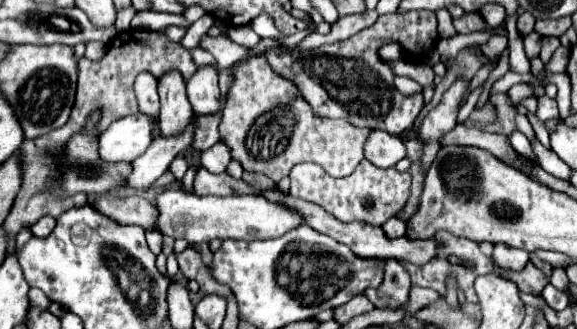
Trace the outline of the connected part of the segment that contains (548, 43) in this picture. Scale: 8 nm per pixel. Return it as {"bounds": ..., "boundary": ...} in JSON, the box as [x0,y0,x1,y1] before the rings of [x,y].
{"bounds":[540,38,560,64],"boundary":[[[542,38],[542,52],[540,52],[540,60],[544,64],[548,64],[548,60],[552,58],[554,50],[560,46],[560,40],[558,38]]]}

